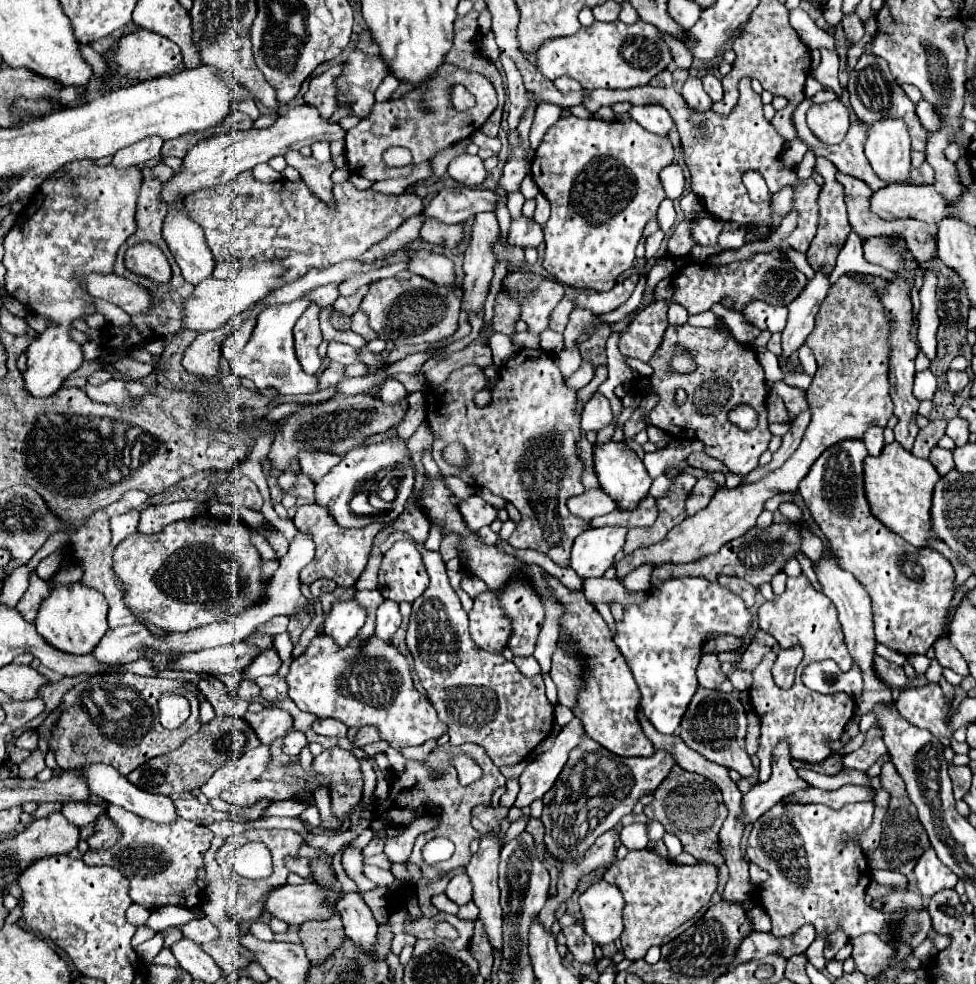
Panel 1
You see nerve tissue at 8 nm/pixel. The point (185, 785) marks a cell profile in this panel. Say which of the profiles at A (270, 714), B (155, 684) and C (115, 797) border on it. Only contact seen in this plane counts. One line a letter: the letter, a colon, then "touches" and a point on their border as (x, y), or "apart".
A: touches (251, 729)
B: touches (164, 754)
C: touches (145, 790)

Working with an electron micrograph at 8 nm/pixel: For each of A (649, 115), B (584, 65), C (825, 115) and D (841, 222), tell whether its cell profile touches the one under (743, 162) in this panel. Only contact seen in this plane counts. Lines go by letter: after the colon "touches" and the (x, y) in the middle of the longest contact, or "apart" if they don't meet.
A: touches (660, 106)
B: touches (618, 88)
C: apart
D: touches (817, 220)

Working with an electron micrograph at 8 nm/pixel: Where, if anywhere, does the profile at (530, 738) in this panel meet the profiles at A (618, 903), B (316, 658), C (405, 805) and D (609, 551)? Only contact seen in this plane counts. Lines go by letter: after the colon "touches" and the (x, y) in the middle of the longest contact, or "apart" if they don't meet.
A: apart
B: touches (437, 712)
C: touches (480, 746)
D: apart

